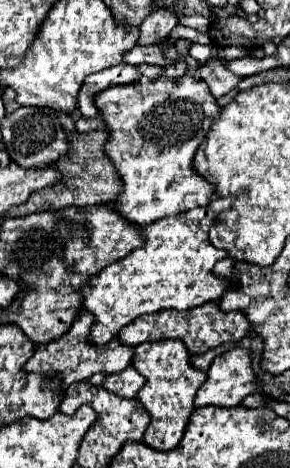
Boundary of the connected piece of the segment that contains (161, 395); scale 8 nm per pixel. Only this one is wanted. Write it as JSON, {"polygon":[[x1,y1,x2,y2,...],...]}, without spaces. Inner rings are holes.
{"polygon":[[179,339,141,343,135,349,133,367,147,379,145,387,137,393,137,399,151,413,151,423,145,431,143,443,157,451,175,449,185,433,189,417,195,409,195,393,205,383,207,373,191,365,191,353]]}

